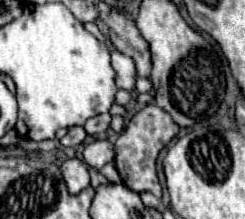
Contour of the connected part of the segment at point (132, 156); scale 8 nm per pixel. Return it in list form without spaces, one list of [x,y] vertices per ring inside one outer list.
[[[148,103],[144,109],[140,109],[130,119],[130,123],[124,127],[120,137],[116,139],[116,161],[114,163],[122,177],[122,183],[136,193],[150,191],[160,199],[162,187],[160,187],[158,175],[156,175],[156,159],[160,155],[160,149],[164,149],[164,145],[168,145],[178,135],[178,131],[180,131],[180,127],[176,123],[172,125],[172,117],[158,105]]]

